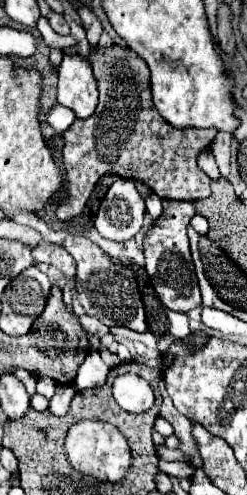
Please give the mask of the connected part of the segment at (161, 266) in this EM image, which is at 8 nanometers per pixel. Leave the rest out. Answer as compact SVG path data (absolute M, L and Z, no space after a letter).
M163 200L163 212L157 222L147 230L143 238L145 248L145 270L155 286L161 302L175 312L189 312L201 306L201 292L197 286L197 276L191 262L189 252L189 238L187 226L189 220L195 216L193 202L177 202L177 200Z

